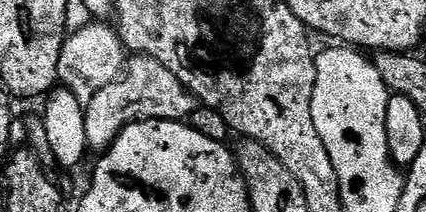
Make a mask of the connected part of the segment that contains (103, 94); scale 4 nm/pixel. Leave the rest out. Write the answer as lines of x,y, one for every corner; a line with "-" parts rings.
134,55
127,58
121,75
100,89
90,103
85,104
86,146
91,152
105,152
114,138
130,123
142,123
146,119
182,121
194,112
195,106
194,96
178,80
176,73
164,69
164,65
152,57

